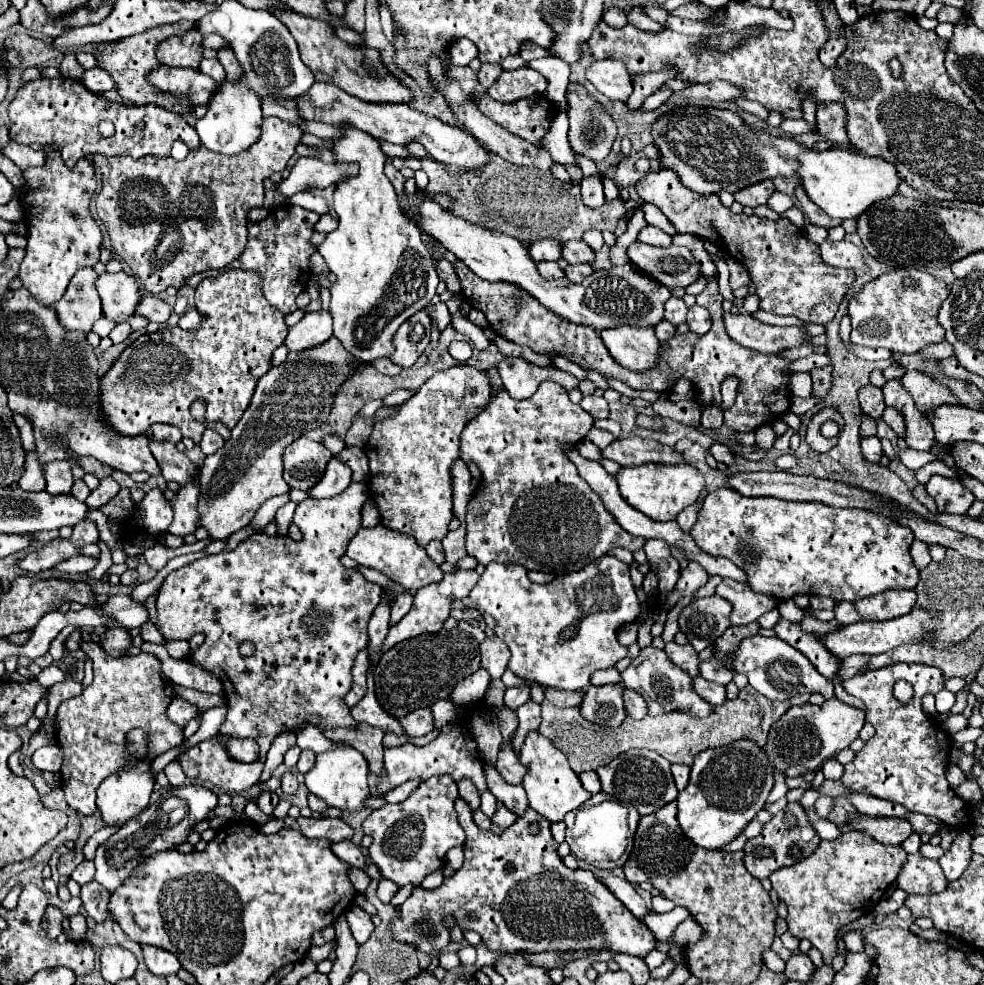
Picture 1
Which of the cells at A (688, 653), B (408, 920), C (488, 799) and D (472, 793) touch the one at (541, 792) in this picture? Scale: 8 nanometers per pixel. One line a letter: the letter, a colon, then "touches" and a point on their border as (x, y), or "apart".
A: apart
B: touches (540, 814)
C: apart
D: apart

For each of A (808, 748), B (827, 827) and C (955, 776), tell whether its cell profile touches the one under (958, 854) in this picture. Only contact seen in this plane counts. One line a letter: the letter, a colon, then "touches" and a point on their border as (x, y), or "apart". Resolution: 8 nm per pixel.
A: apart
B: apart
C: apart

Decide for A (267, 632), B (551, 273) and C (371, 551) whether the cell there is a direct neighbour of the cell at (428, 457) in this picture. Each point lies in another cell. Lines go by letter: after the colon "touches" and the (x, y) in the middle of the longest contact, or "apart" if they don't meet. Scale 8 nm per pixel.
A: touches (366, 490)
B: apart
C: touches (403, 534)

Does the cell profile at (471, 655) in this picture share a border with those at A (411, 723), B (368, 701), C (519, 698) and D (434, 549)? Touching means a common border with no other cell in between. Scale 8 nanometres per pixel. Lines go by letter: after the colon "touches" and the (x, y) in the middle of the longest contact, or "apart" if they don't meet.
A: touches (414, 710)
B: touches (377, 697)
C: apart
D: apart

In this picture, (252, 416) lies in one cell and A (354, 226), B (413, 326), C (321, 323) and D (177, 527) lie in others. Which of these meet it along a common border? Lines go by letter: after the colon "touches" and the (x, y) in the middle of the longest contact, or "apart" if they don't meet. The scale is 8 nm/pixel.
A: touches (354, 354)
B: touches (395, 364)
C: touches (312, 346)
D: touches (197, 504)

